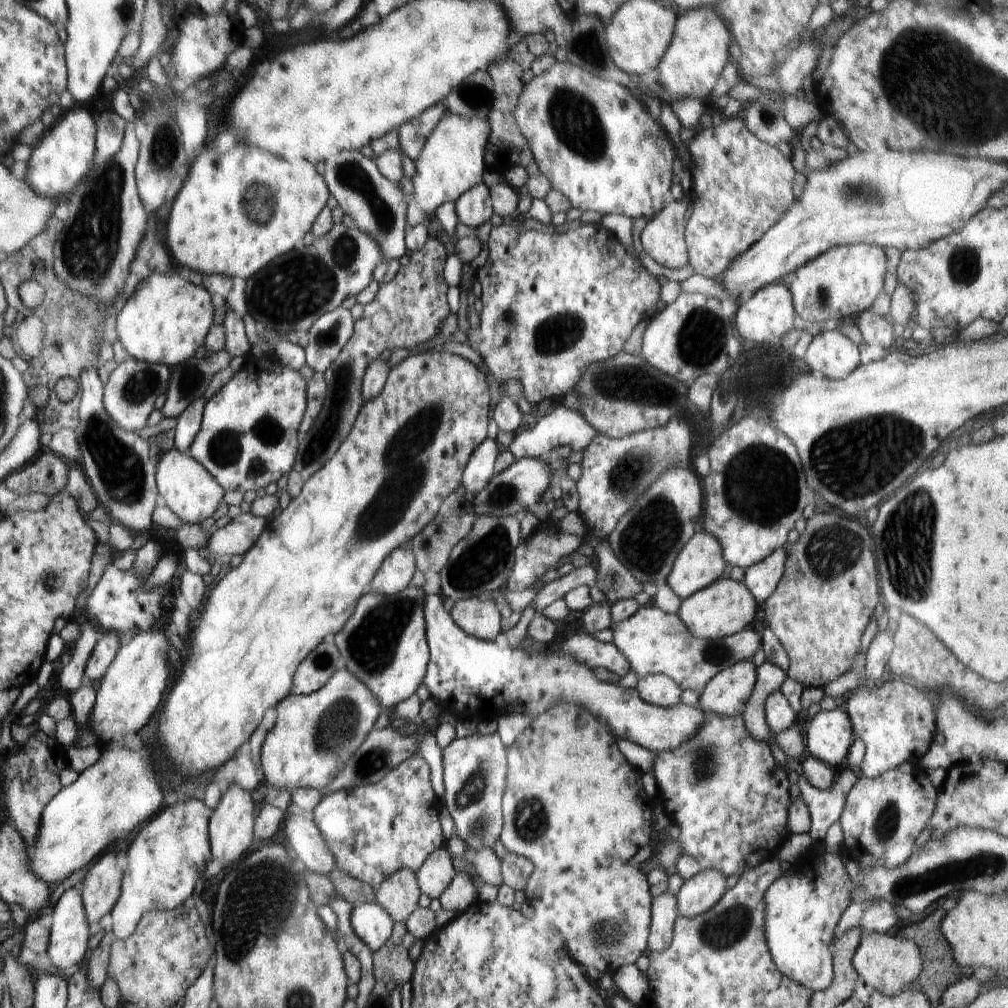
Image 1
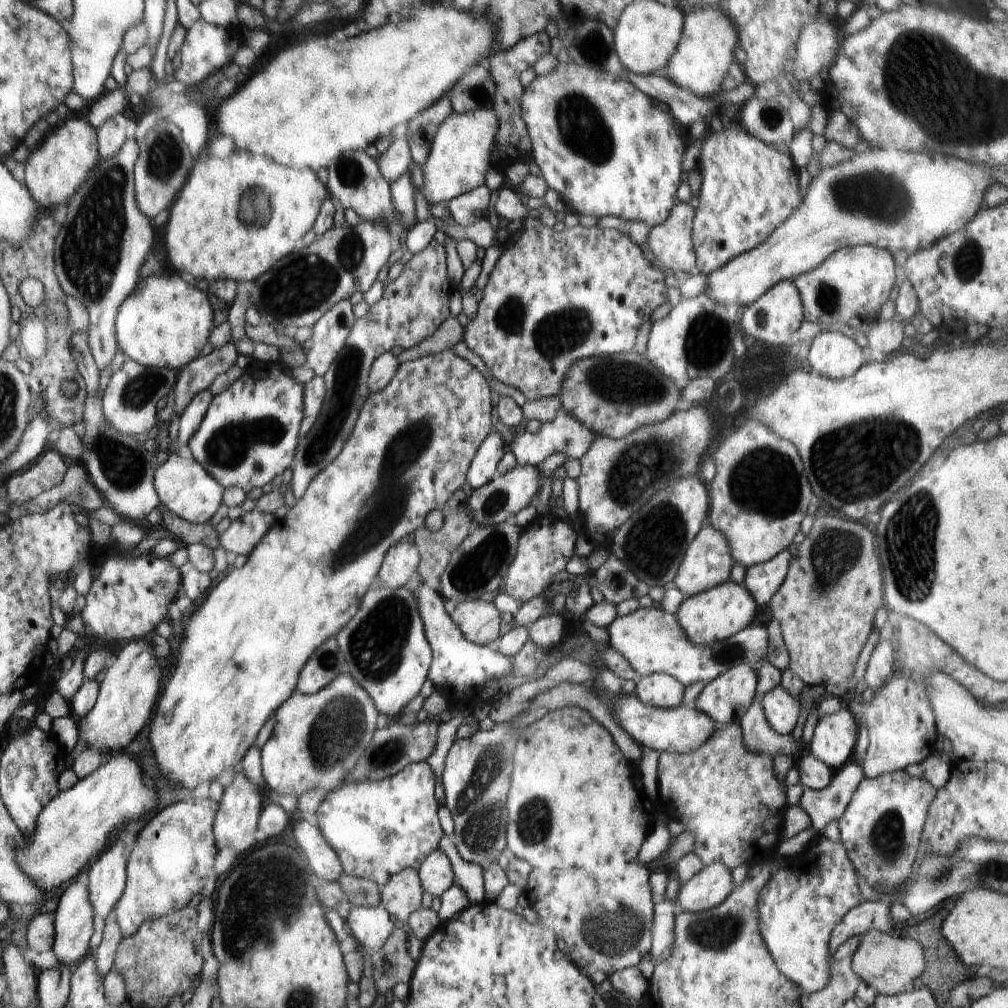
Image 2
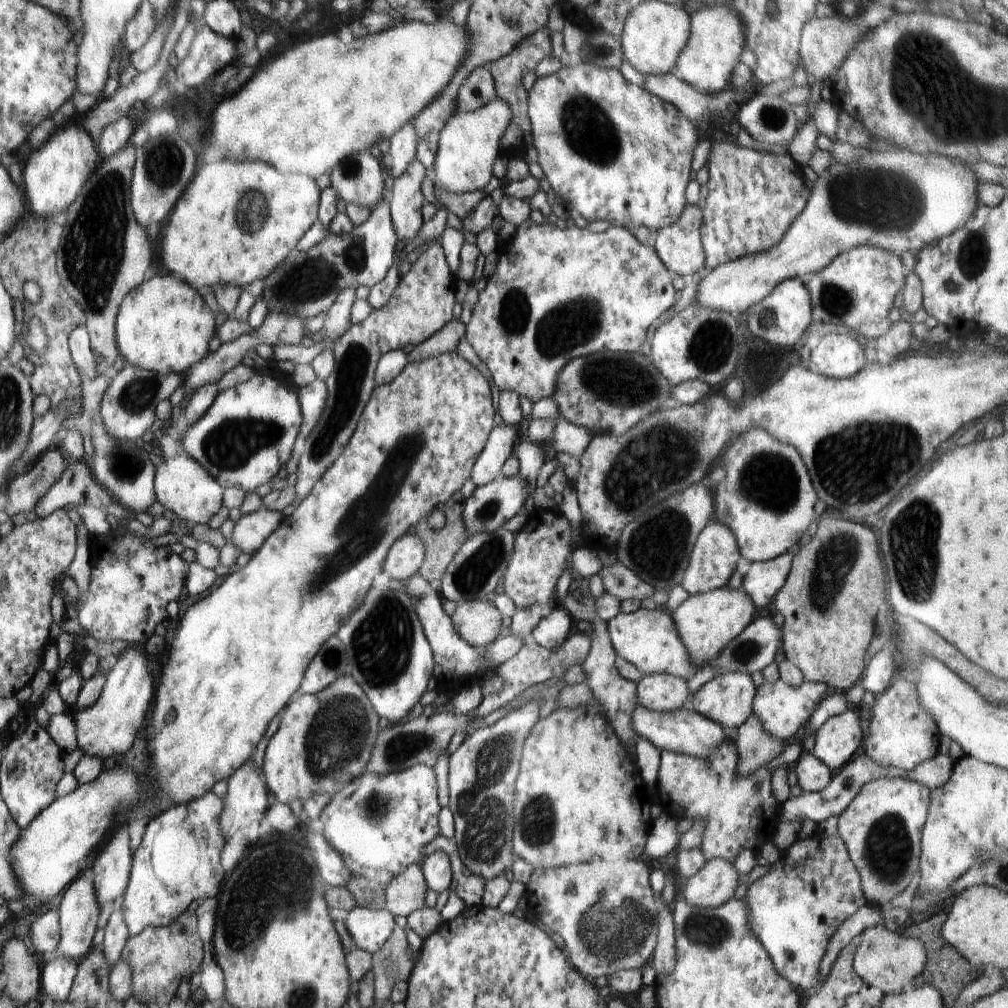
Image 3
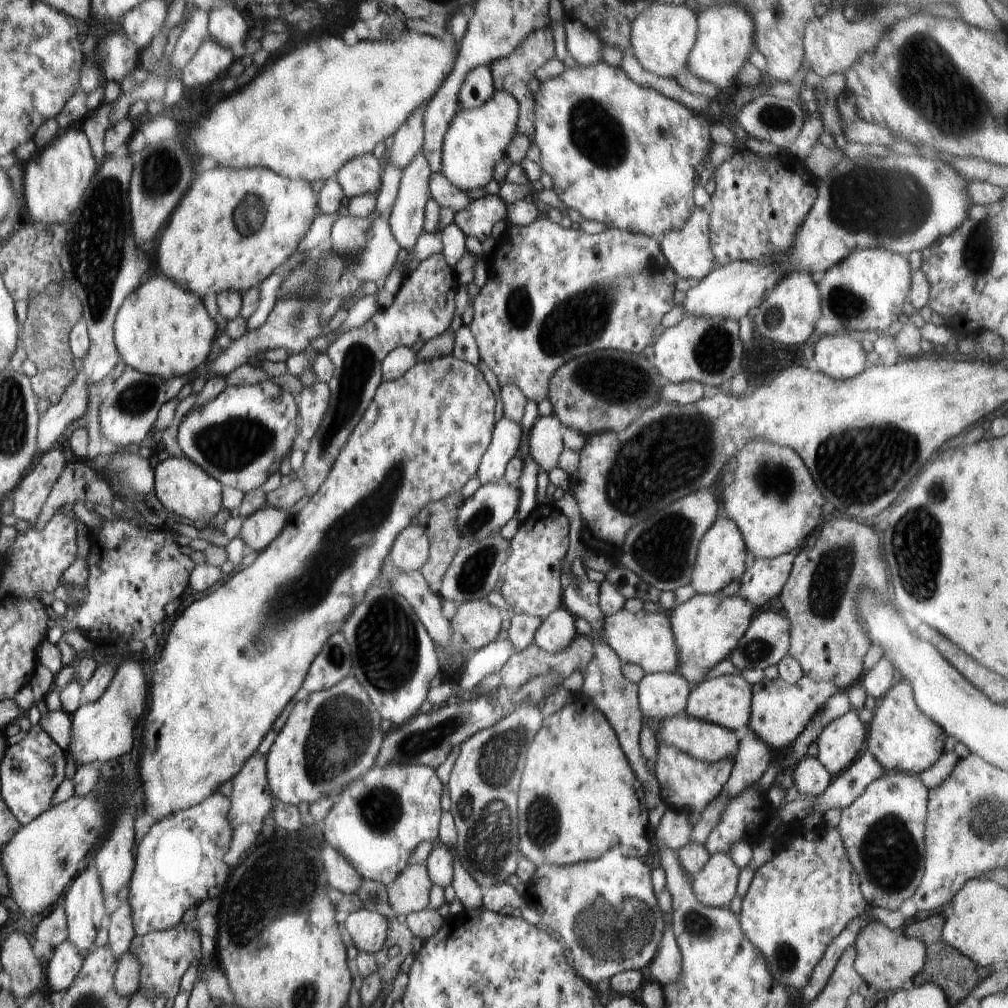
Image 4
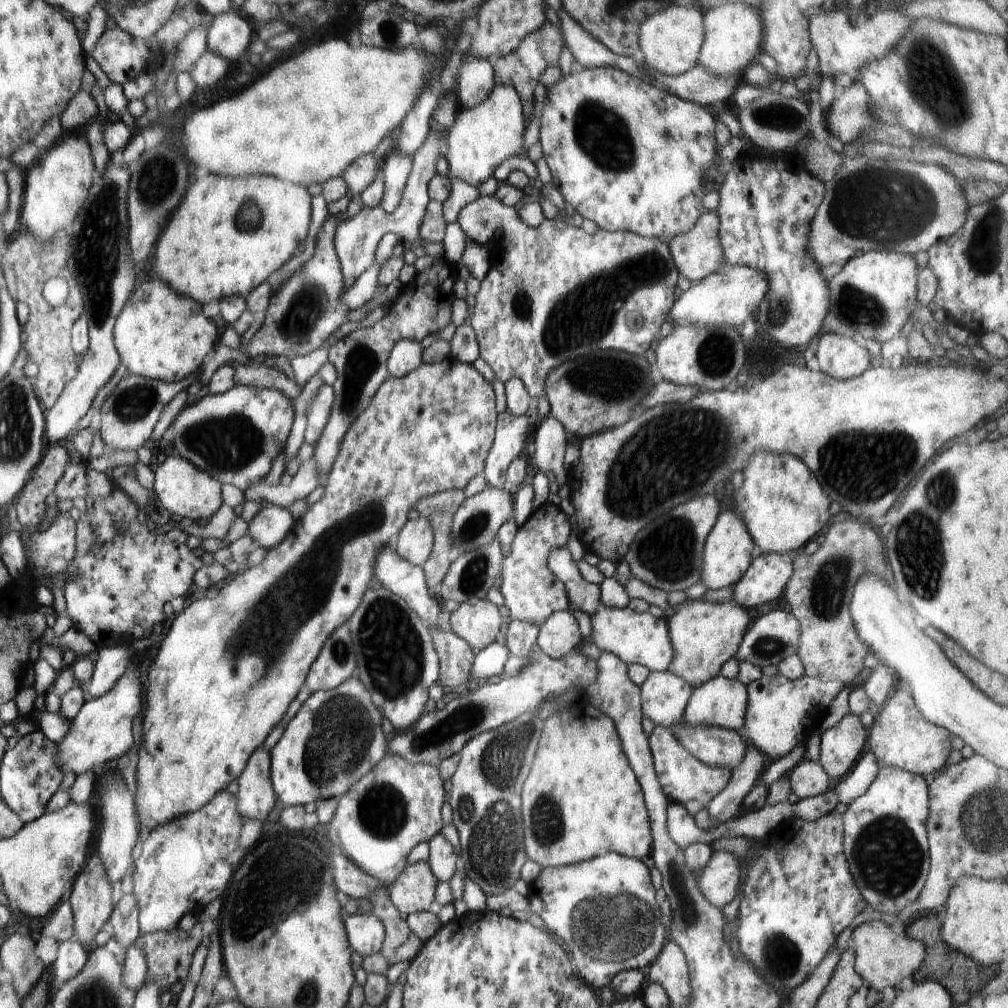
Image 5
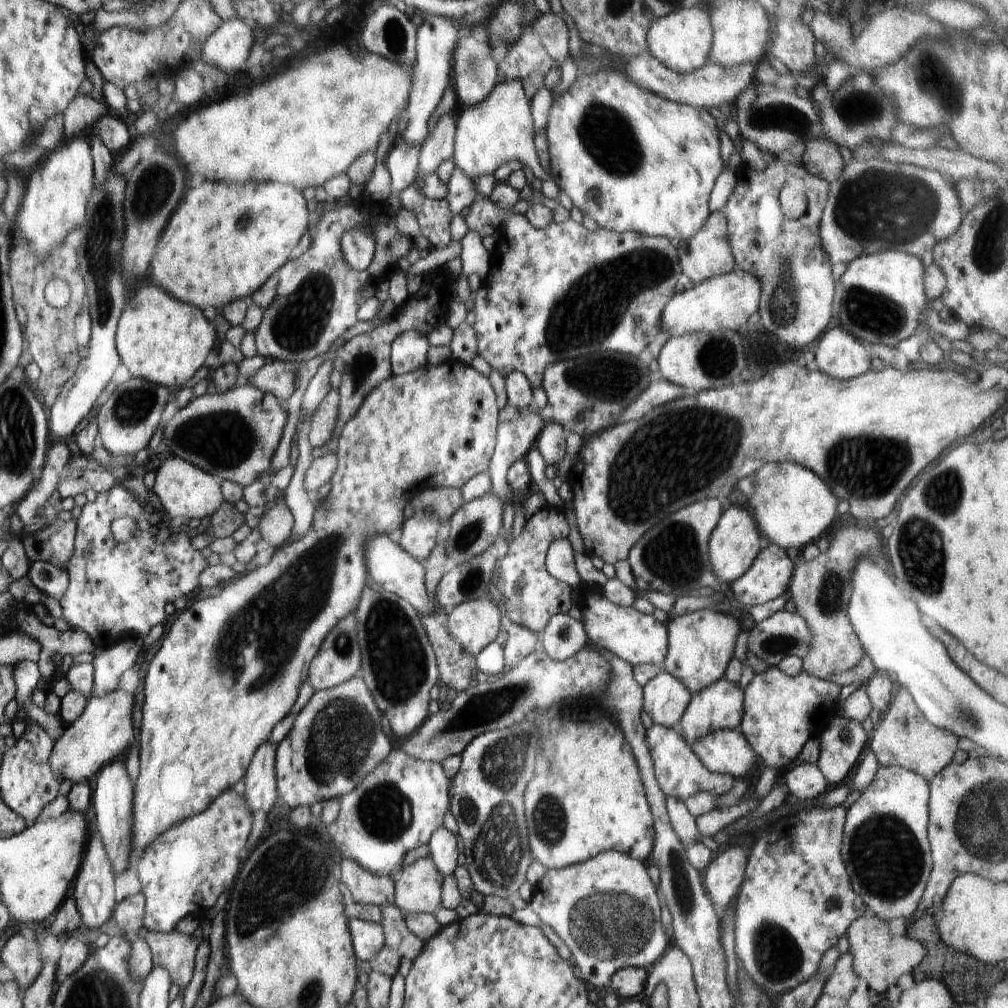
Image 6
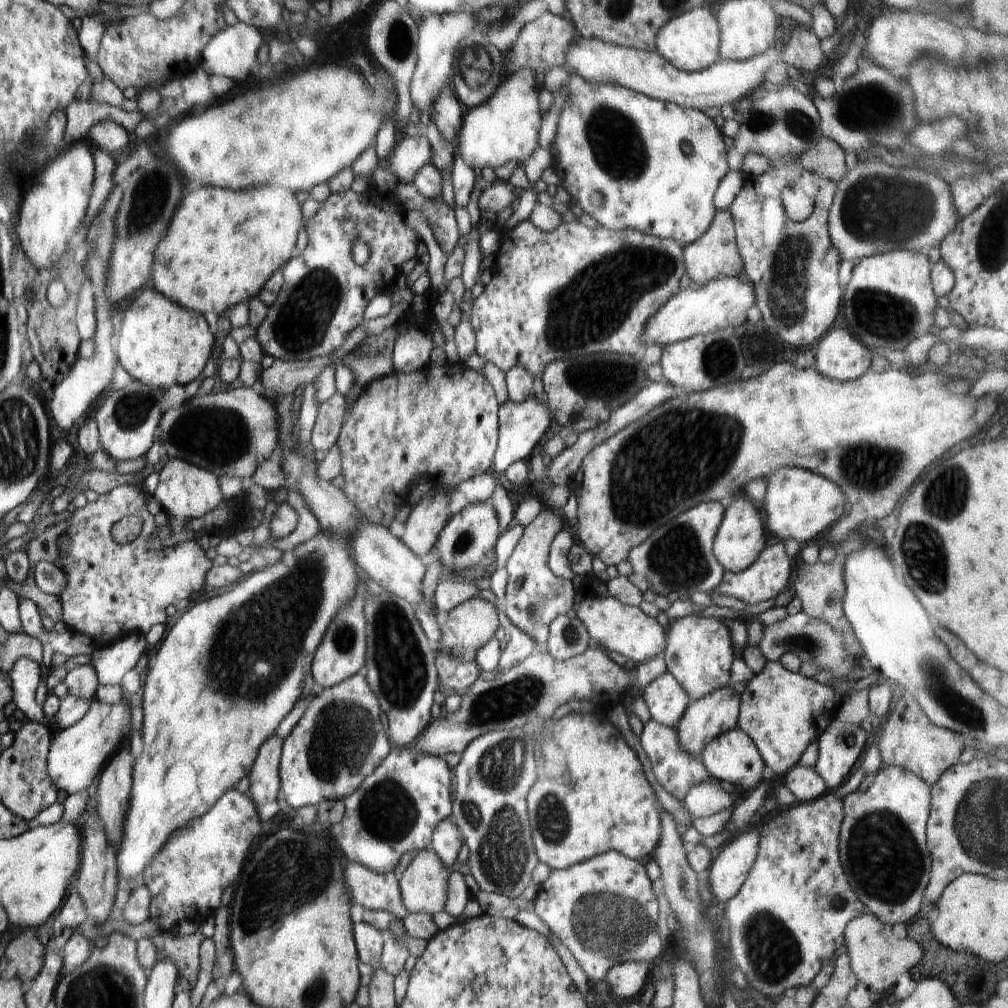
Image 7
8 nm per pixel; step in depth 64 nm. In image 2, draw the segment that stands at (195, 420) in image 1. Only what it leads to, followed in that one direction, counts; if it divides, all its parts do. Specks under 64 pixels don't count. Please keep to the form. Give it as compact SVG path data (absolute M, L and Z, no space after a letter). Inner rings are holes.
M210 390L198 392L190 401L190 404L181 412L180 422L178 422L178 439L176 447L185 451L186 444L190 440L190 436L200 426L200 422L204 418L210 401L214 398L210 394Z

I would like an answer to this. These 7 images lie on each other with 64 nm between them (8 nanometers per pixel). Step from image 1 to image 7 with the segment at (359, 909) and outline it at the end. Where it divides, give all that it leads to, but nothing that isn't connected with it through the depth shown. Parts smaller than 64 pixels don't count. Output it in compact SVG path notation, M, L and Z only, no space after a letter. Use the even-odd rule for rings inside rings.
M365 922L353 923L352 930L354 930L354 942L356 942L359 961L375 970L379 969L385 934Z

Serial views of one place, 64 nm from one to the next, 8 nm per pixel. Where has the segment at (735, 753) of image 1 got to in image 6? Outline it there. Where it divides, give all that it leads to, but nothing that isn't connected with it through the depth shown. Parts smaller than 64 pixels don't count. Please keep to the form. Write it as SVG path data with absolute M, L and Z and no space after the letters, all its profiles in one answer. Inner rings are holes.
M656 723L646 729L646 744L653 762L653 771L658 786L665 796L672 795L684 799L694 796L696 792L708 792L714 796L730 792L734 786L734 779L730 774L716 774L710 772L694 754L690 745L674 729Z

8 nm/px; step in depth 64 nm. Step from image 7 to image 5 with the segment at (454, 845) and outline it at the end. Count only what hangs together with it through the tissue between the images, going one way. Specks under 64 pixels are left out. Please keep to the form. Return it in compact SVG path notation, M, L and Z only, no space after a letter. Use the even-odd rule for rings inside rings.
M438 832L429 841L429 859L432 874L439 882L450 882L454 872L459 868L459 857L454 851L454 847L448 842L441 832Z

